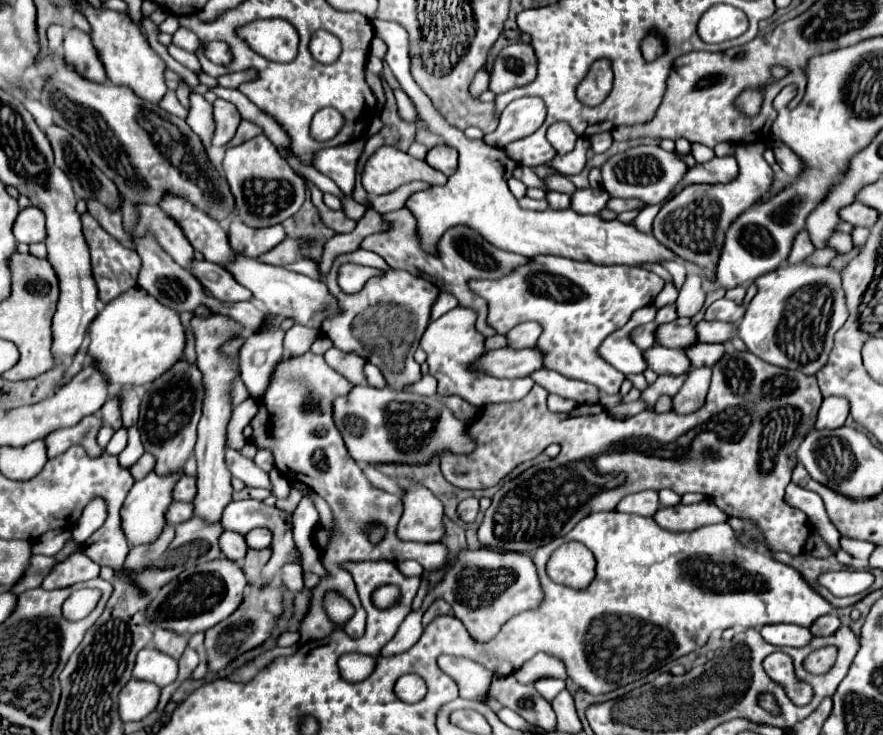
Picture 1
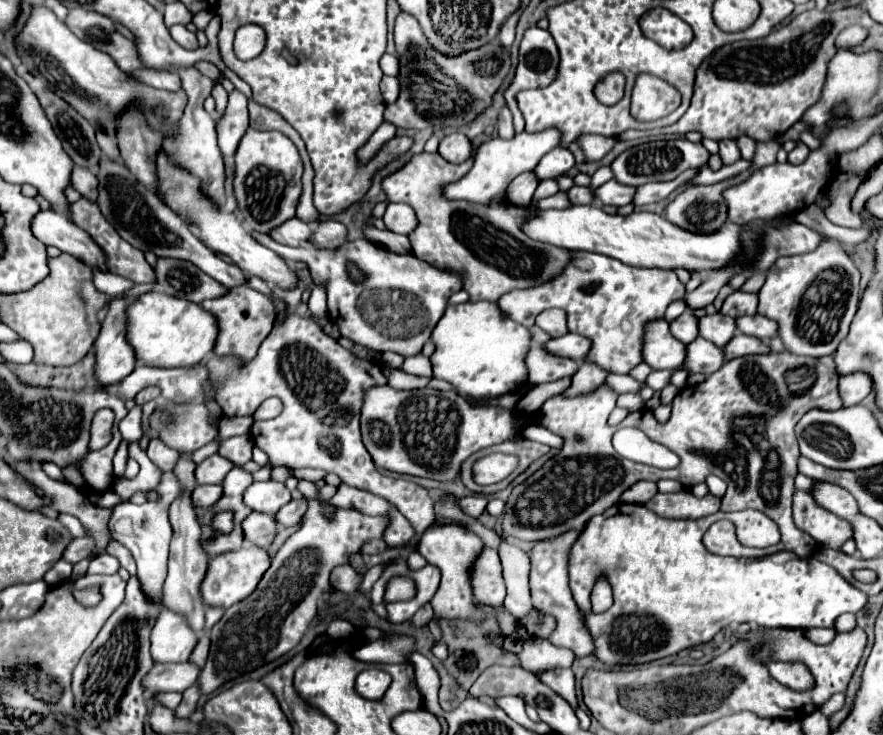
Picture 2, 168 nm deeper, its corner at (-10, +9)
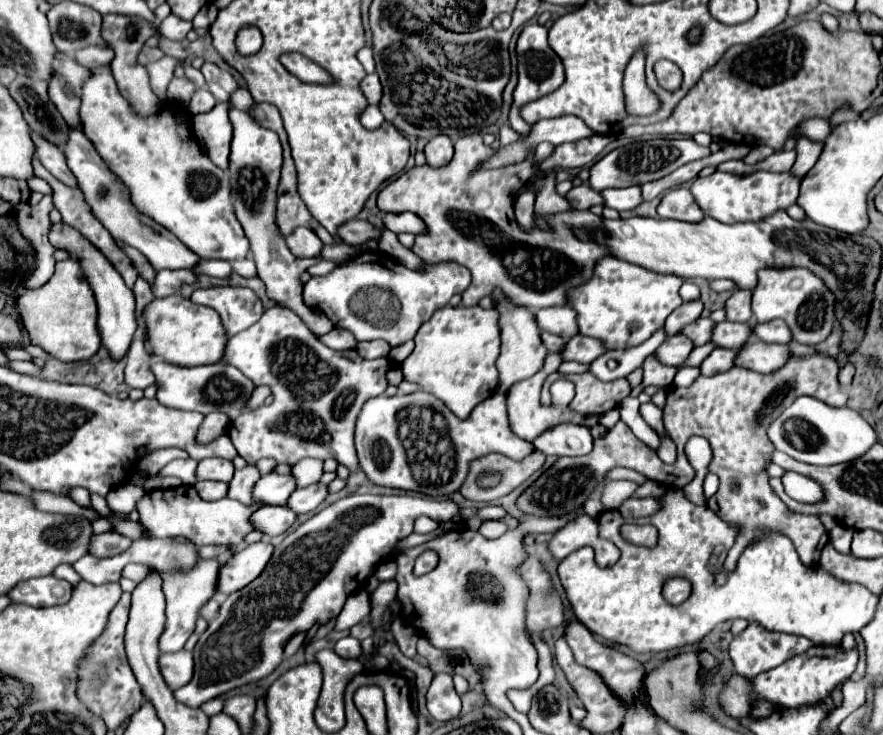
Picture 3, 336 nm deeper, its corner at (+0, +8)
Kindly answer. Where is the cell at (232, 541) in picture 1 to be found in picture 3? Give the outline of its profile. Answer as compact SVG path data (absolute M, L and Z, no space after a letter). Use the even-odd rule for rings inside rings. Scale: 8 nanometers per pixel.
M264 505L252 515L250 521L254 523L254 527L258 531L262 531L268 537L274 537L274 535L280 535L280 533L288 531L294 525L296 517L298 515L286 505L282 505L282 507L278 507L278 505Z

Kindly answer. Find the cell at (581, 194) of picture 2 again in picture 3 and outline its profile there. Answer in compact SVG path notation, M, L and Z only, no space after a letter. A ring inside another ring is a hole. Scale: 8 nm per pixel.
M580 185L580 187L572 187L566 195L566 199L570 201L570 205L574 209L590 209L592 205L604 205L602 195L596 193L592 187L588 185Z

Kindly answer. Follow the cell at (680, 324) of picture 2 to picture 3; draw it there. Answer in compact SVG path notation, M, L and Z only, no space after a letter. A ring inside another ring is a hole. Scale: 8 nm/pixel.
M700 317L696 323L690 323L688 327L684 327L684 335L694 343L694 345L706 345L712 339L712 331L714 331L714 321L712 319L704 319Z

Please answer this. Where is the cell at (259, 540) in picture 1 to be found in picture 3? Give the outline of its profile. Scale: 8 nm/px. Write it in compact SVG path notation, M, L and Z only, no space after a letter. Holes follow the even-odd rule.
M318 481L318 483L312 483L308 487L296 489L292 493L292 497L288 499L288 507L292 511L296 511L298 515L308 513L308 511L314 511L326 497L328 497L328 487Z

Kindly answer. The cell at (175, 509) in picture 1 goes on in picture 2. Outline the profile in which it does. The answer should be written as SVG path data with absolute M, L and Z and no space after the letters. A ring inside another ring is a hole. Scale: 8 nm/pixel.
M196 486L192 492L192 504L210 508L218 502L220 496L222 496L222 486Z

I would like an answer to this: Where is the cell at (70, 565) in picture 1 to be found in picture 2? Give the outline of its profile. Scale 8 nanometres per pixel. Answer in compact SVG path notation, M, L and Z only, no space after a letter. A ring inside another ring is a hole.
M104 552L104 554L96 556L96 558L90 562L88 572L90 572L90 574L114 574L118 568L120 568L118 560L116 560L114 556L110 556L110 554Z

